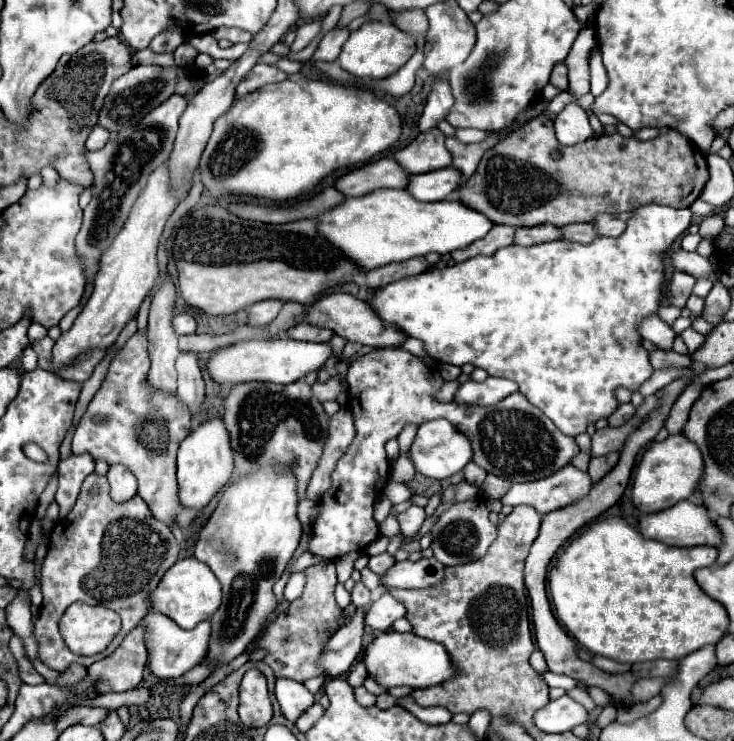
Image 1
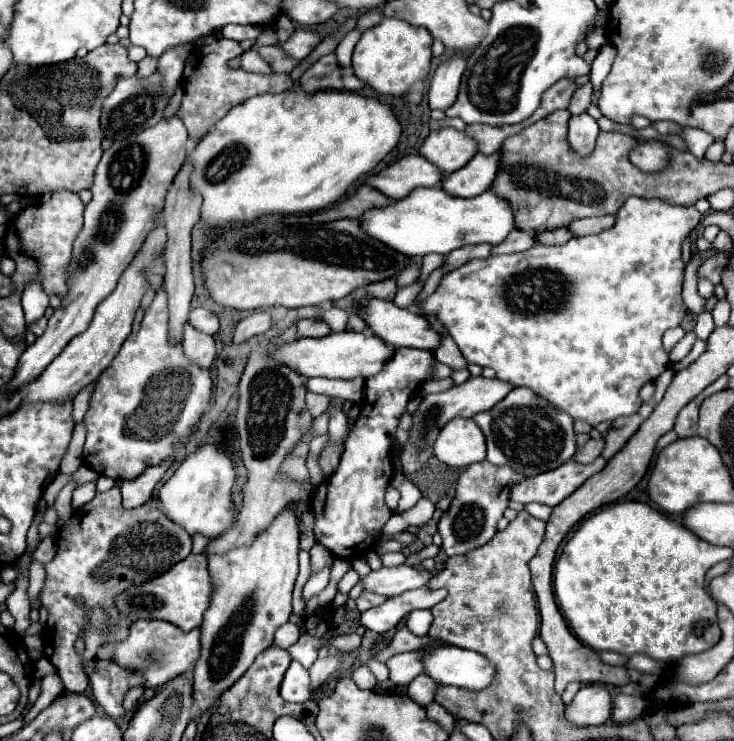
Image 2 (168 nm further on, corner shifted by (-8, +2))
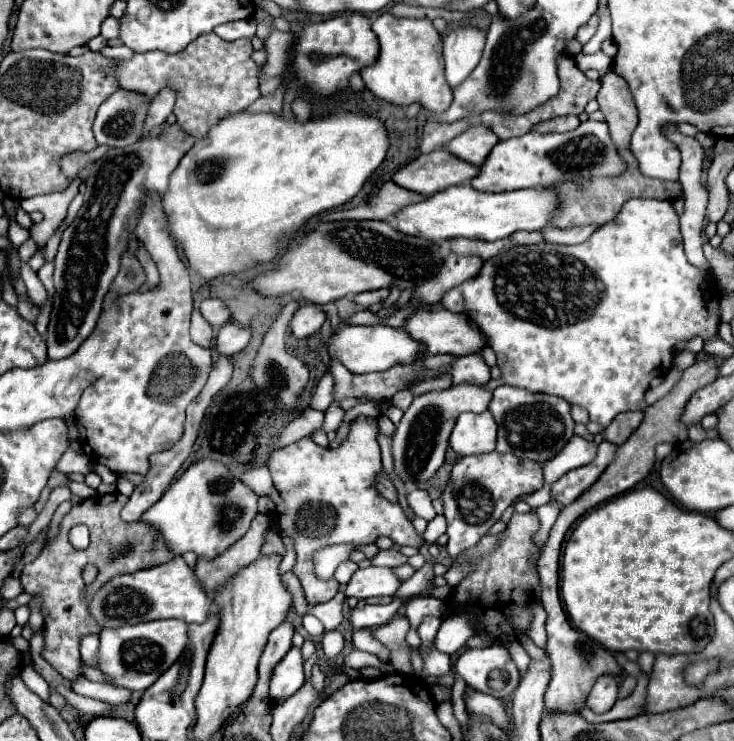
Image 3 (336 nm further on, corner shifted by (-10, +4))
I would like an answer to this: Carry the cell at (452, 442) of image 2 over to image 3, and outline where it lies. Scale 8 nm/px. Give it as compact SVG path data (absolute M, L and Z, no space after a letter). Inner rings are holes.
M486 409L480 415L462 413L450 435L450 447L458 455L490 453L496 449L496 421Z

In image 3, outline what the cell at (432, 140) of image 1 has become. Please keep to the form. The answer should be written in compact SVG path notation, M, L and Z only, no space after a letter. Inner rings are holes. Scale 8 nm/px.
M478 125L468 127L464 133L454 137L446 149L472 165L482 165L498 141L500 139L486 125Z

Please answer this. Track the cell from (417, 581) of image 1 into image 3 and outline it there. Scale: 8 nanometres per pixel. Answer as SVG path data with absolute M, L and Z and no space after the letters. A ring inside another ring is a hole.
M366 567L366 569L358 569L352 575L352 579L346 585L344 595L356 597L356 599L368 599L376 595L380 597L394 595L400 583L402 581L388 567Z

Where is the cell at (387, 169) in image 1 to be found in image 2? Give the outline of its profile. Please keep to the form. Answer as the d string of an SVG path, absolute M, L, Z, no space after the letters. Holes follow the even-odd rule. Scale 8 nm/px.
M406 155L376 175L366 177L366 185L374 187L388 199L402 199L416 187L436 187L442 173L420 155Z

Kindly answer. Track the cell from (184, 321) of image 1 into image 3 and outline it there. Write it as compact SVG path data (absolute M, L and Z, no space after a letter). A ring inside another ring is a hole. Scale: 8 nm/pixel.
M206 299L206 301L202 301L200 313L202 313L204 317L208 317L210 325L216 327L216 329L218 329L220 325L224 325L224 323L230 321L230 309L224 305L222 299Z

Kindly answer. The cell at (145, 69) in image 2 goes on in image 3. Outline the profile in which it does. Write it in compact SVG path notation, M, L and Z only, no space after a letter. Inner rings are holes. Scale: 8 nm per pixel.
M216 33L200 35L192 41L184 51L176 55L148 51L134 53L130 59L114 59L116 79L120 89L136 91L148 99L154 99L164 87L176 91L174 115L178 125L192 135L194 139L206 137L210 127L214 127L220 119L232 113L244 111L258 97L258 71L260 67L252 61L252 43L250 39L224 41Z

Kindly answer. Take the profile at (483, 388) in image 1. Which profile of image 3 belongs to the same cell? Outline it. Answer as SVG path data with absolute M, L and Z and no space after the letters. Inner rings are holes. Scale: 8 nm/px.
M458 385L444 391L428 391L424 395L414 397L412 405L404 413L394 437L392 437L392 457L394 457L394 473L402 483L422 483L436 475L436 471L442 467L446 449L448 449L448 437L454 429L454 423L460 413L472 411L482 413L488 409L488 403L492 399L492 391L480 387L480 385Z

